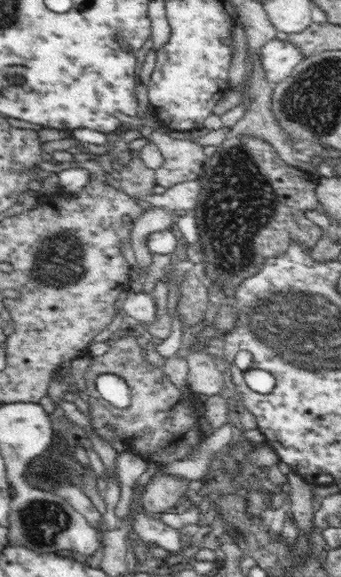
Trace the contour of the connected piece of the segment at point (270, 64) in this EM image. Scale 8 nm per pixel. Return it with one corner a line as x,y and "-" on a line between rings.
277,39
265,43
260,48
261,67
265,77
274,85
283,81
304,57
301,50
289,42

